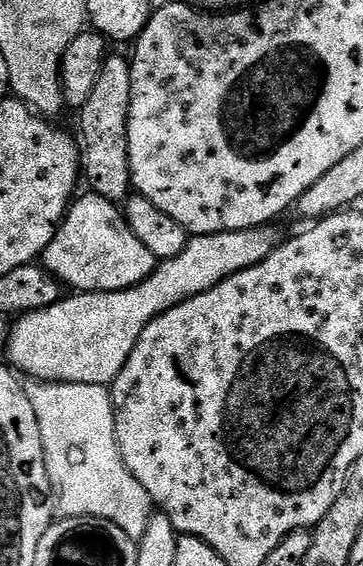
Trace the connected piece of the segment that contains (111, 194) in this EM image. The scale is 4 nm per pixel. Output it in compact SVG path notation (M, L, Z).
M110 53L101 65L87 104L79 108L81 114L81 173L89 181L88 189L118 204L124 203L131 193L133 177L127 148L127 124L131 112L131 62L128 57Z

